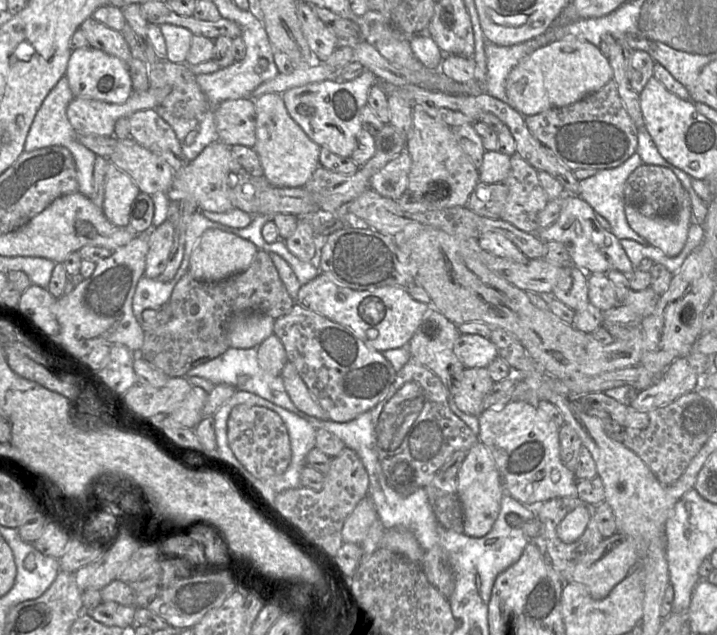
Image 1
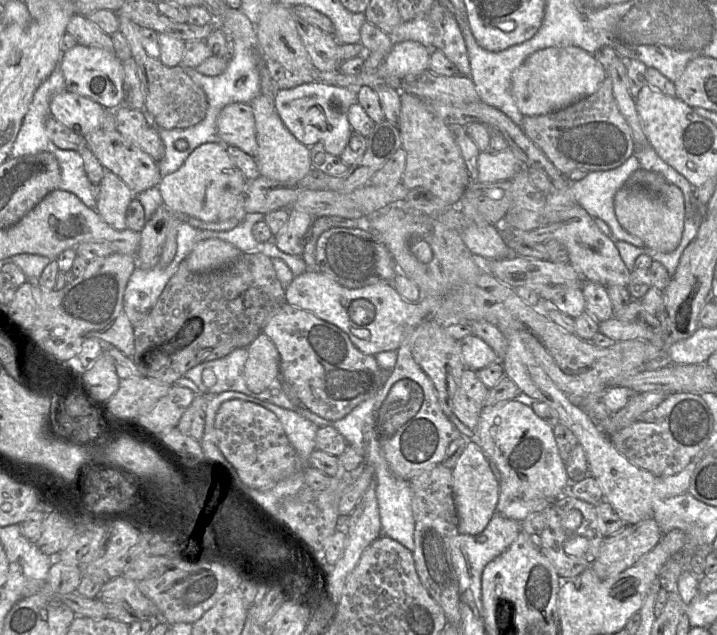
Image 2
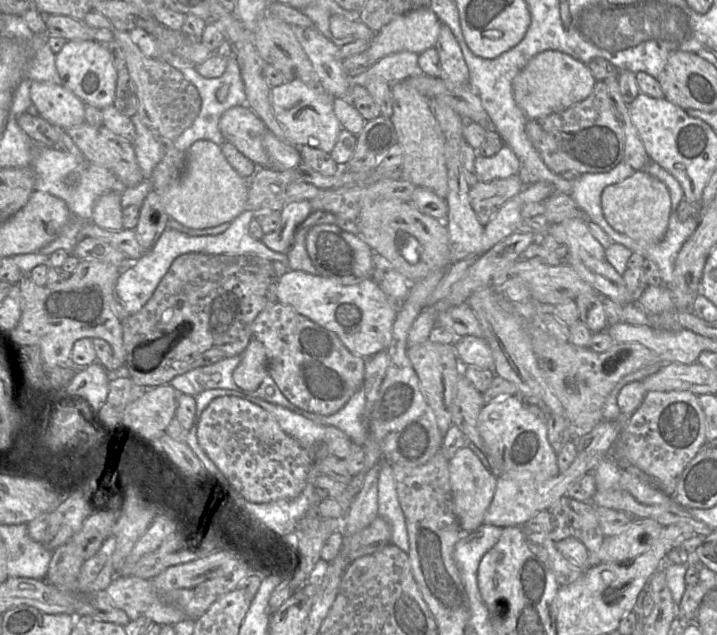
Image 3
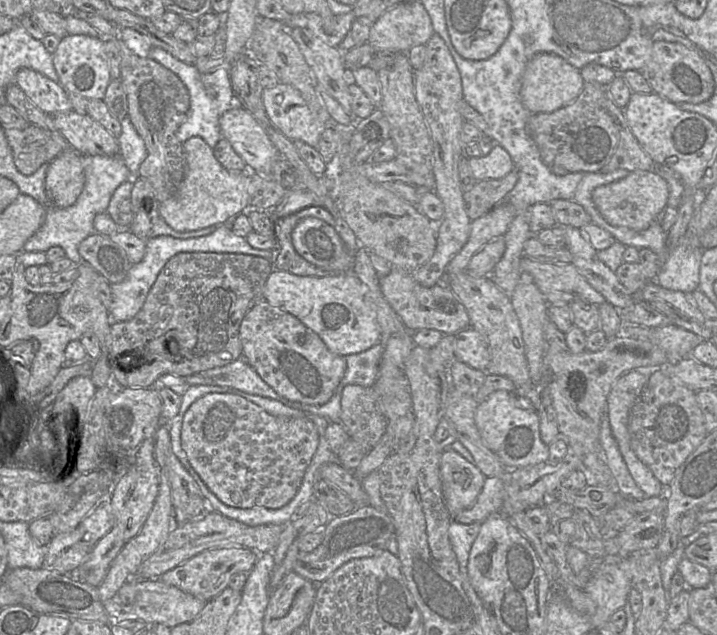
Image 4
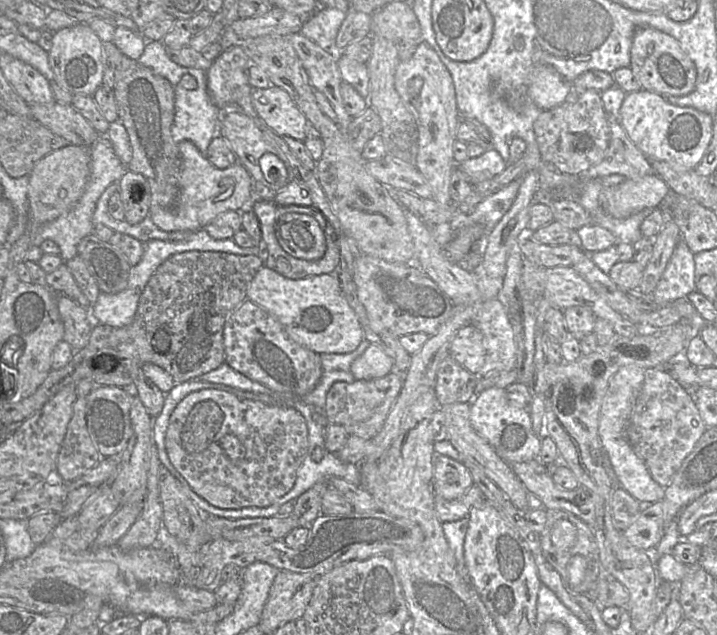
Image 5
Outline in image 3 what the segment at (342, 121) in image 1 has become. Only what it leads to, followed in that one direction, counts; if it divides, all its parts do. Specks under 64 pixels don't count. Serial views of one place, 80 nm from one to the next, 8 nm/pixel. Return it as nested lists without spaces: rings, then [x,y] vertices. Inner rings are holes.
[[[299,79],[275,86],[270,92],[274,116],[290,142],[297,147],[308,145],[327,153],[333,150],[339,133],[343,129],[334,113],[334,99],[319,85],[308,85]]]

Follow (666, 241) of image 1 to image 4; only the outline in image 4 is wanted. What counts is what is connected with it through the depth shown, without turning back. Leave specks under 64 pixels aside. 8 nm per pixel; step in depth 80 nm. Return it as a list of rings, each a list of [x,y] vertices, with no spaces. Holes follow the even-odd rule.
[[[640,170],[630,172],[621,180],[597,187],[592,199],[609,224],[641,231],[658,221],[658,216],[667,206],[668,194],[668,185],[660,175],[653,170]]]

